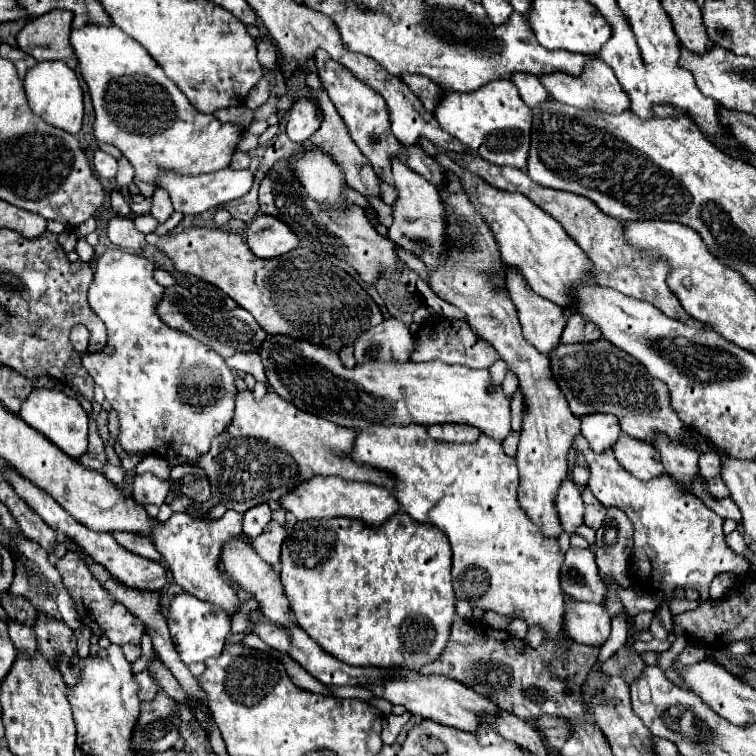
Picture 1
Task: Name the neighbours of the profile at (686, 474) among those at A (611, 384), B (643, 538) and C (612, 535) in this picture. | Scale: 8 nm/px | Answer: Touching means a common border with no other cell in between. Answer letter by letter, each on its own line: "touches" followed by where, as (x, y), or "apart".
A: touches (668, 437)
B: touches (672, 477)
C: apart

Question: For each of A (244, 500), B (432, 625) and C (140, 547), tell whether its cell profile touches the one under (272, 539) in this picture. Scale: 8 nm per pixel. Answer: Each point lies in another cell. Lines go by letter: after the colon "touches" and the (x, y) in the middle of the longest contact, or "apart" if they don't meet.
A: apart
B: touches (281, 547)
C: apart

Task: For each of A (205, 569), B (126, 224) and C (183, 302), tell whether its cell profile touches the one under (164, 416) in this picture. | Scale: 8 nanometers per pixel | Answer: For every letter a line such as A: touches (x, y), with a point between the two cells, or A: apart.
A: apart
B: touches (126, 249)
C: touches (181, 331)

